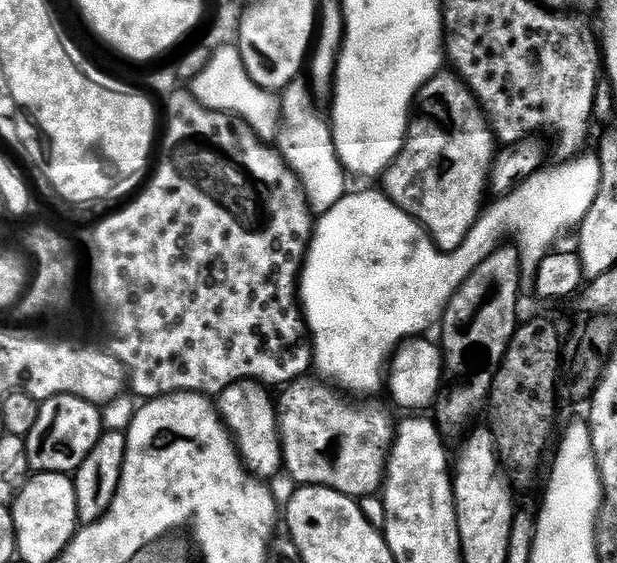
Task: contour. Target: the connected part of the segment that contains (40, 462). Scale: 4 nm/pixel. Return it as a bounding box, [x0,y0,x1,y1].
[24,396,104,474]

